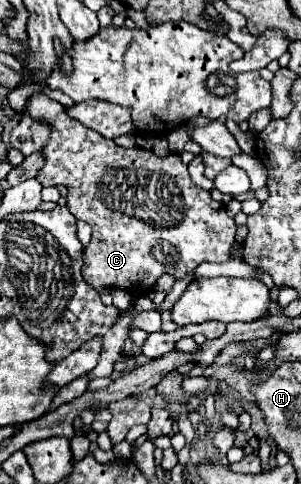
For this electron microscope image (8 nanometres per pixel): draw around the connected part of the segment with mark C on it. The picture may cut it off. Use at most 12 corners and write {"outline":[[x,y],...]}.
{"outline":[[33,93],[37,173],[89,223],[83,279],[139,297],[223,263],[235,221],[177,153]]}

